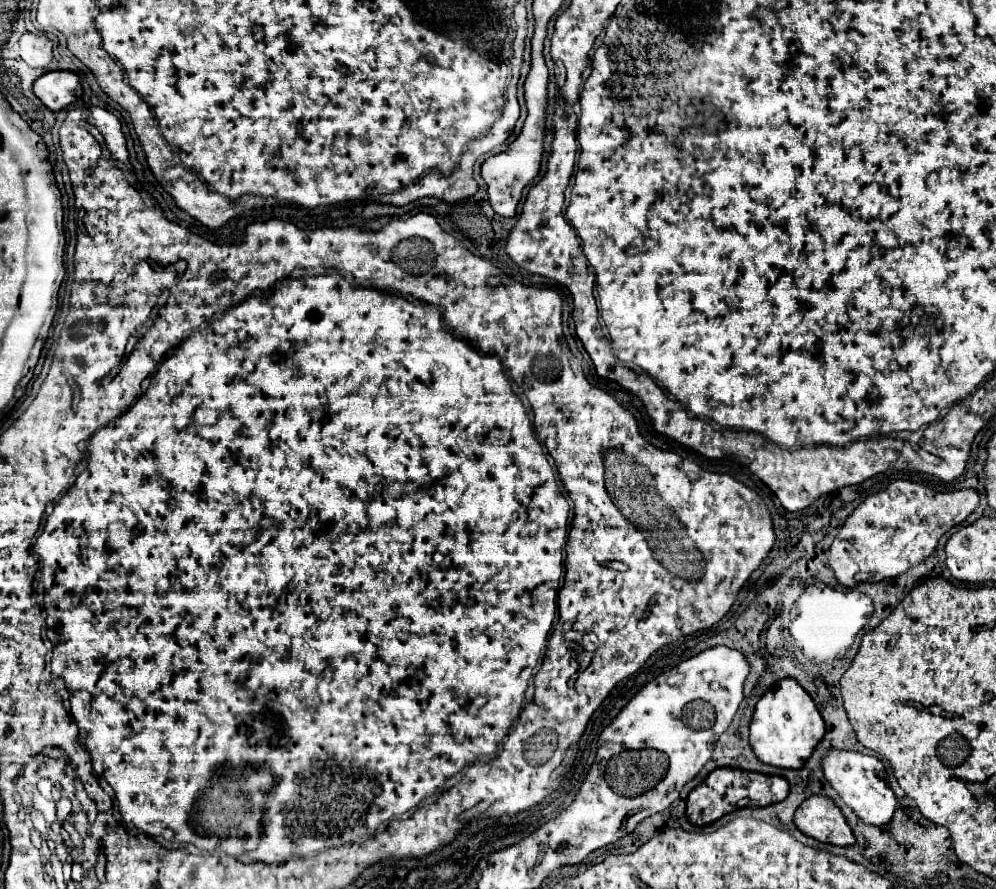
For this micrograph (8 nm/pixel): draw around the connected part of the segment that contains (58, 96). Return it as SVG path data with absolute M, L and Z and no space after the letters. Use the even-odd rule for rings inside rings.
M66 70L46 72L34 82L34 94L42 100L48 110L60 112L82 96L80 78L78 74Z

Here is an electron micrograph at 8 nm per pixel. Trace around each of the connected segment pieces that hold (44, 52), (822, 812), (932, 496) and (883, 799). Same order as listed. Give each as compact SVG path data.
M32 32L20 38L20 58L32 68L46 68L52 62L52 40L46 36L36 36Z
M810 796L796 810L794 824L806 836L836 846L852 846L854 834L844 820L844 814L826 796Z
M894 480L872 496L868 496L842 524L834 538L828 562L836 574L836 580L844 588L852 588L858 582L874 582L884 578L896 578L914 564L928 558L938 540L954 526L962 524L978 506L980 494L976 490L958 492L934 492L924 484L910 480Z
M828 750L828 754L822 760L822 772L830 786L840 794L840 798L866 822L874 826L886 826L896 810L896 798L894 792L888 788L884 764L874 758L860 752L848 752L848 750Z

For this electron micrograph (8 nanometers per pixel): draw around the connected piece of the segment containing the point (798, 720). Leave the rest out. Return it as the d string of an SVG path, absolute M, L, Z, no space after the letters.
M782 678L774 688L766 690L758 700L750 720L750 746L758 760L780 768L800 768L820 738L824 736L824 720L814 700L804 692L796 680Z

